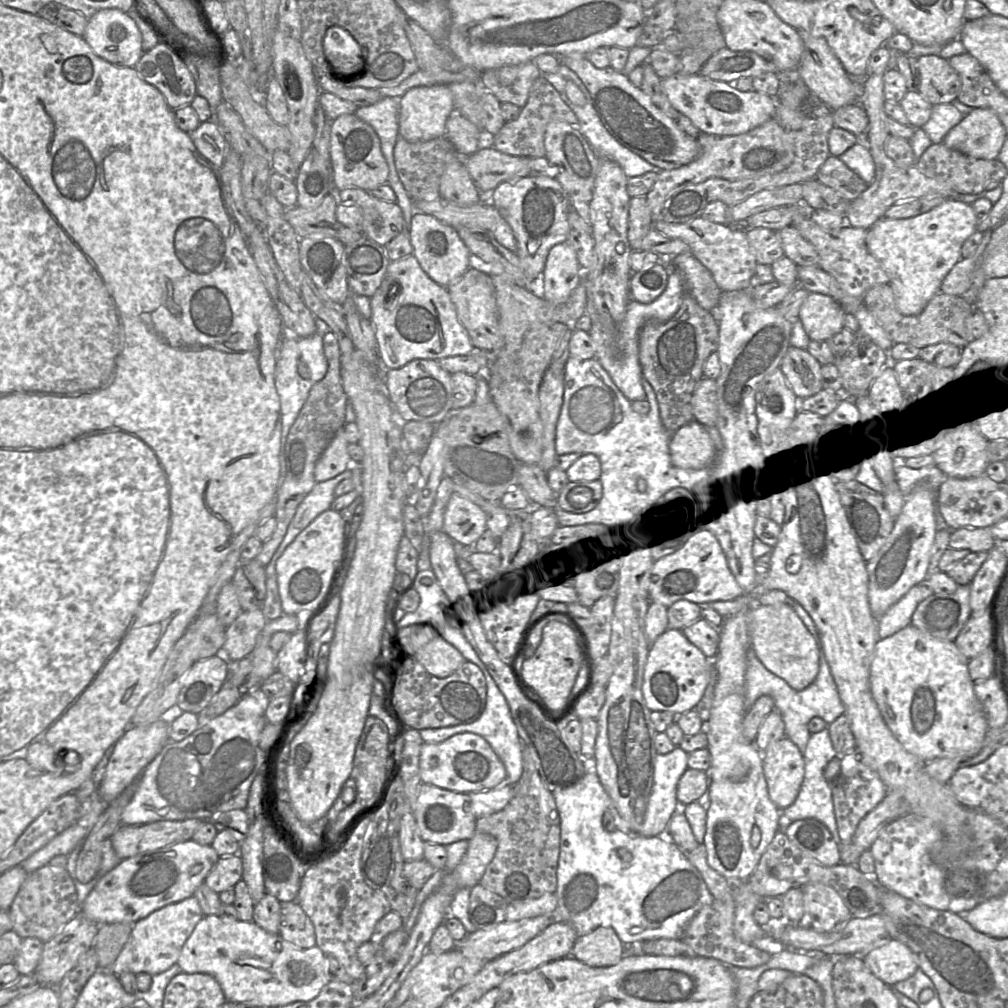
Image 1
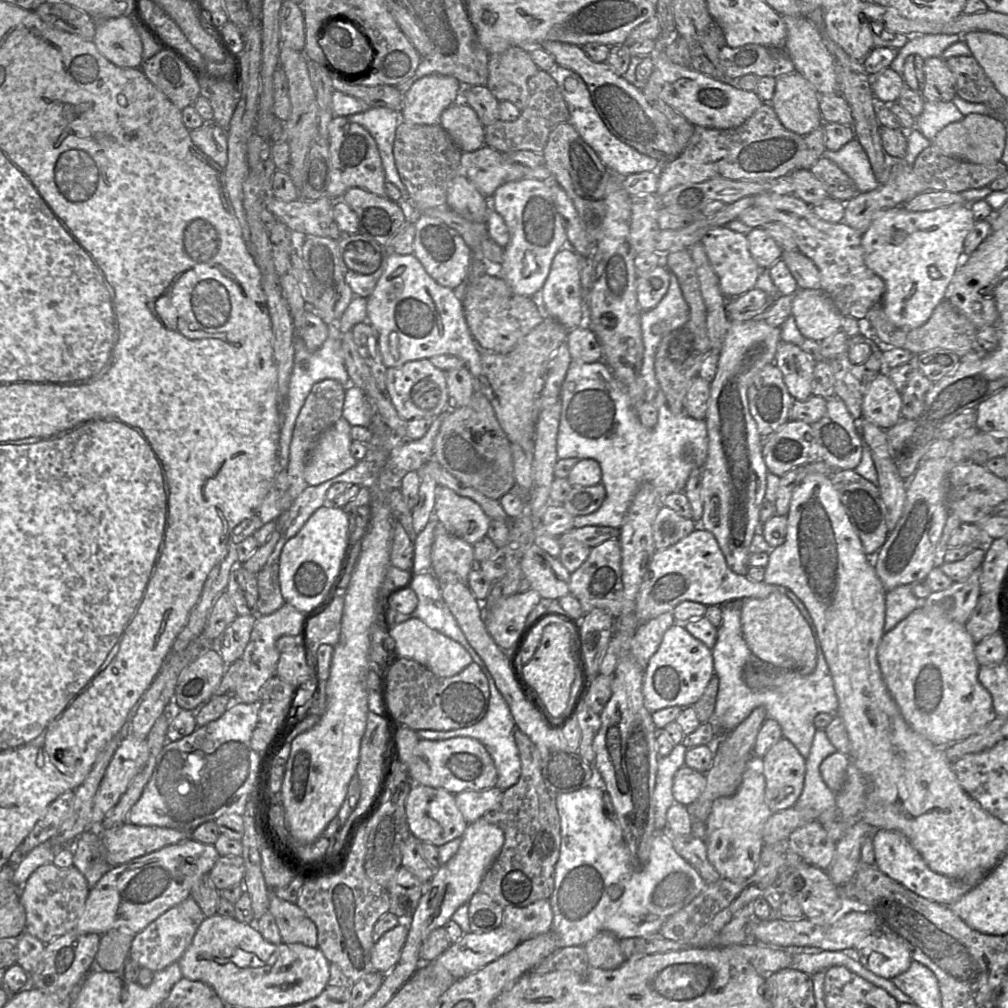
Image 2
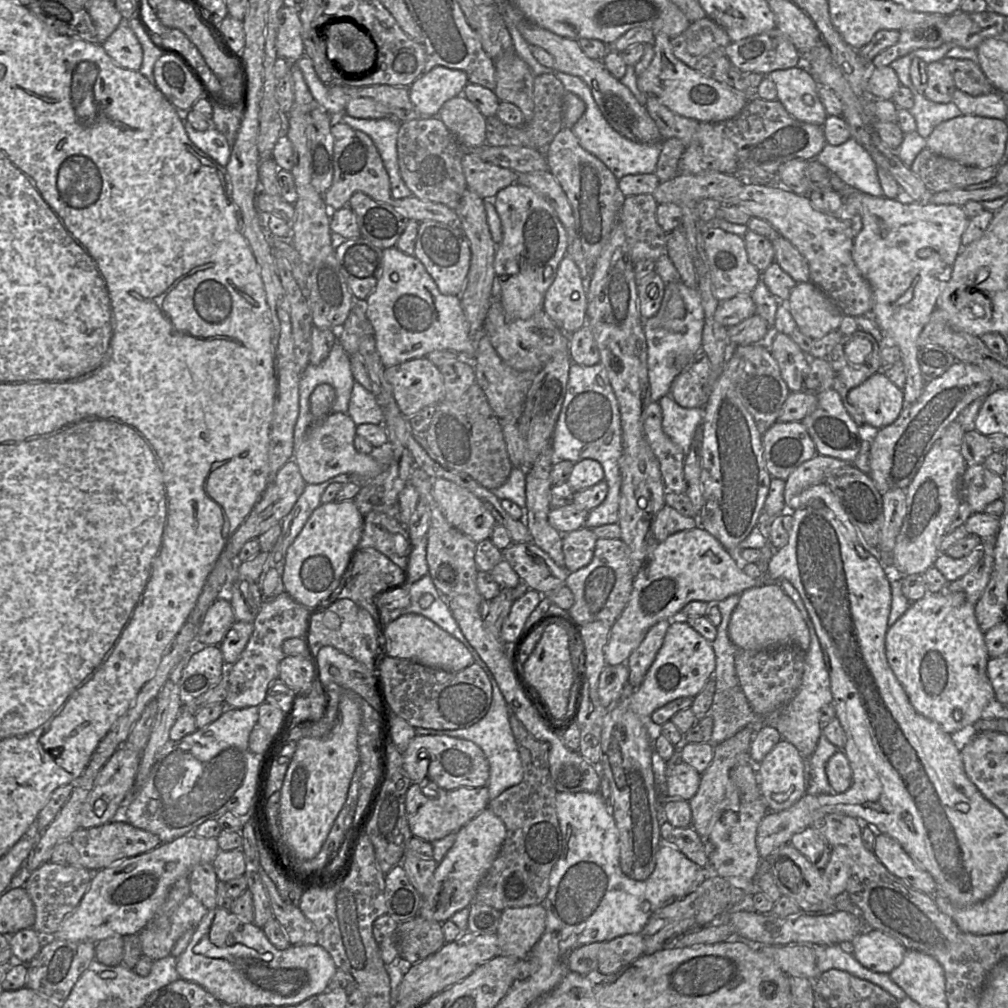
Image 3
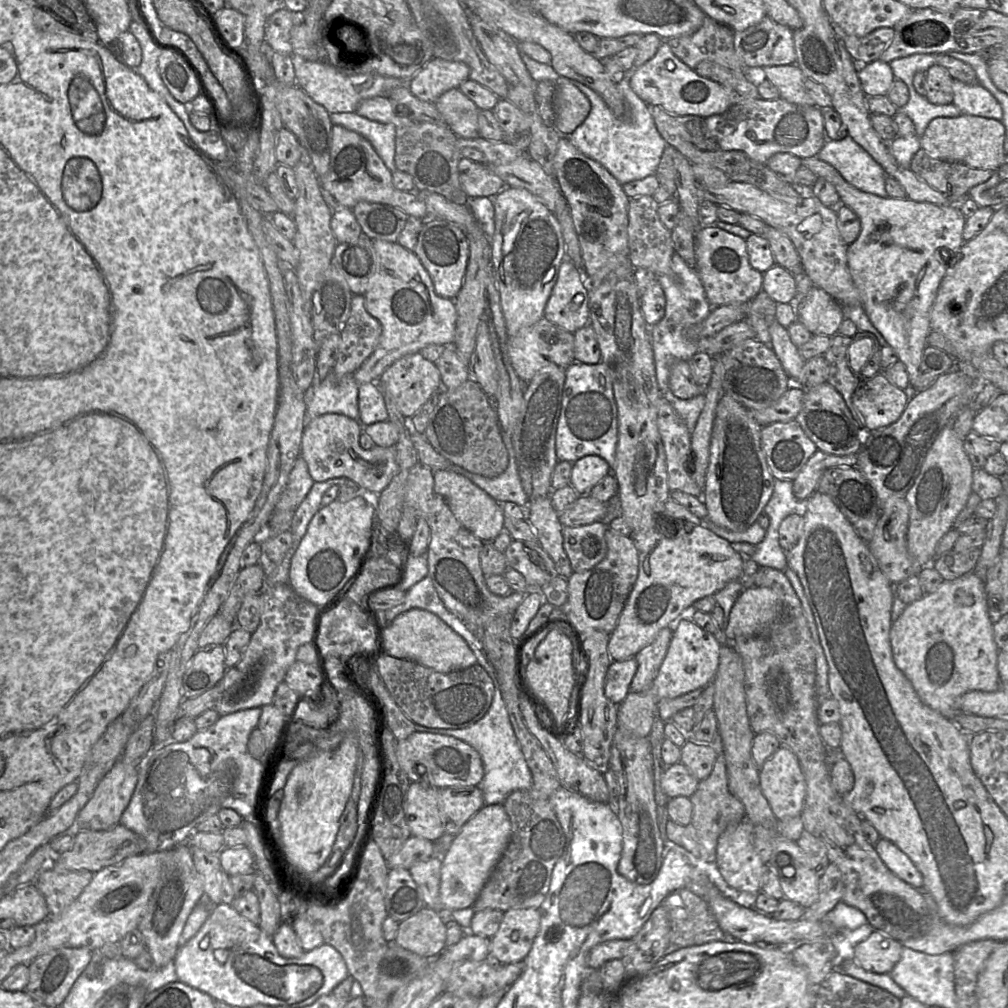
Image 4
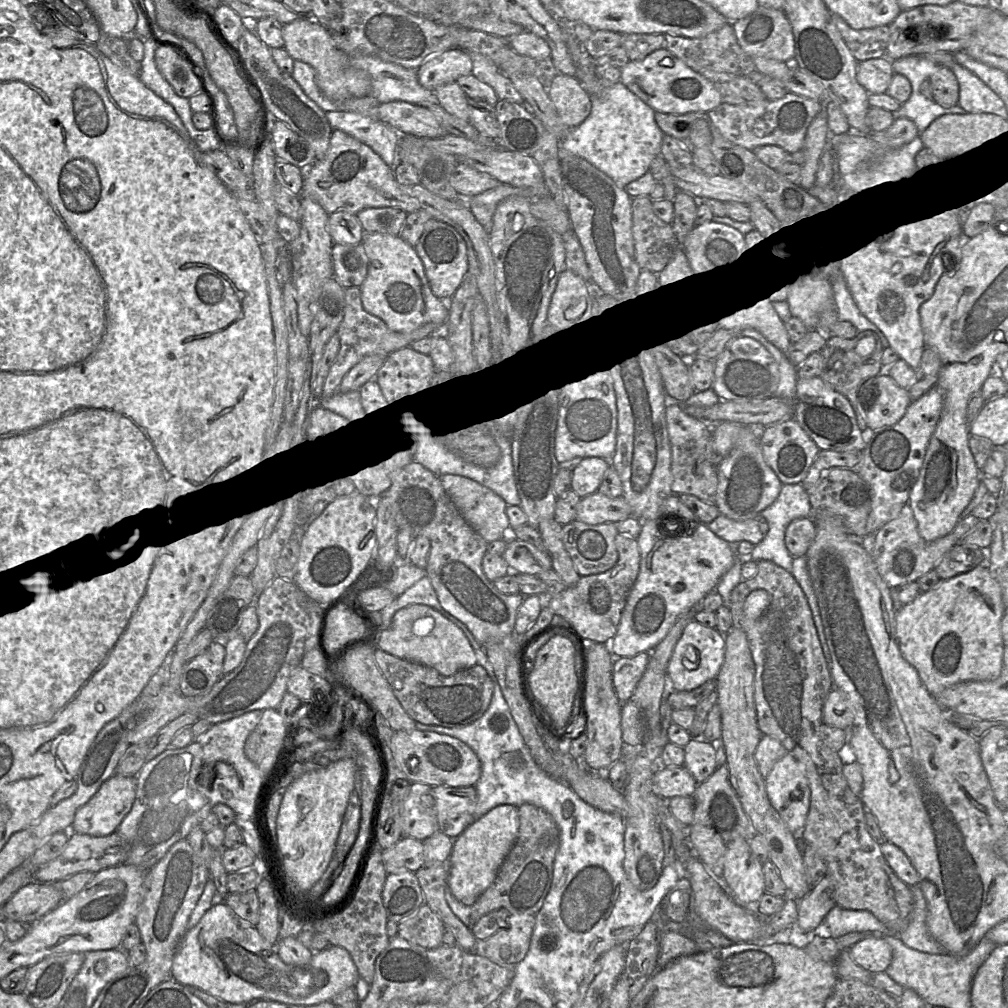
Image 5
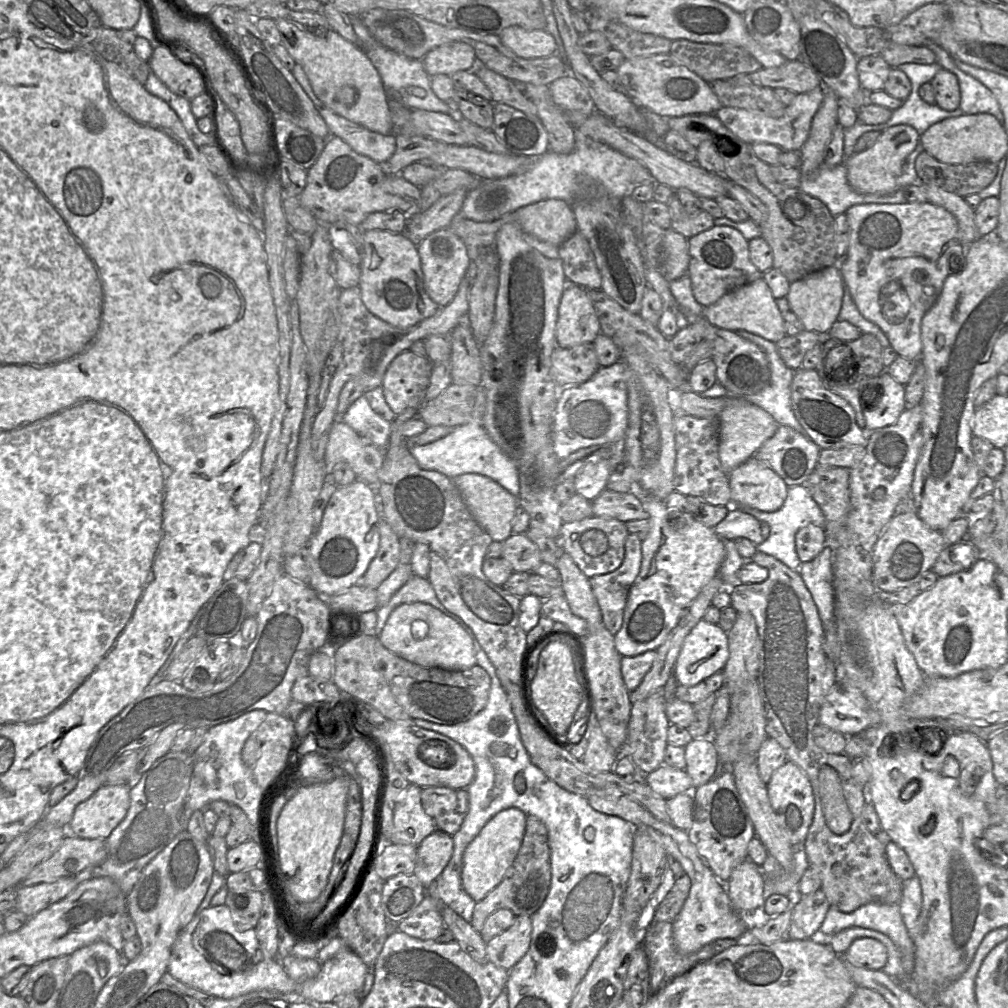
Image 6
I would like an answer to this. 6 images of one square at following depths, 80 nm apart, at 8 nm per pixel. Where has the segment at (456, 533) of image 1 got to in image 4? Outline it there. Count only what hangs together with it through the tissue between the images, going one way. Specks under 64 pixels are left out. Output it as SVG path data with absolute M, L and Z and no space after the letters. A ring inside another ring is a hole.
M435 471L434 490L444 498L451 512L463 527L484 543L491 542L504 529L505 516L502 504L494 500L468 478L452 471Z

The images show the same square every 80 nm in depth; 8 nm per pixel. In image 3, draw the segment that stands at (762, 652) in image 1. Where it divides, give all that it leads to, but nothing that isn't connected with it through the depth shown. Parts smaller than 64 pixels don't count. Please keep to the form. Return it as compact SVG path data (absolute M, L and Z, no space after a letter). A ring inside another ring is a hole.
M762 583L746 589L734 609L728 626L731 641L749 650L766 650L793 646L807 652L811 637L807 623L792 598L778 583Z

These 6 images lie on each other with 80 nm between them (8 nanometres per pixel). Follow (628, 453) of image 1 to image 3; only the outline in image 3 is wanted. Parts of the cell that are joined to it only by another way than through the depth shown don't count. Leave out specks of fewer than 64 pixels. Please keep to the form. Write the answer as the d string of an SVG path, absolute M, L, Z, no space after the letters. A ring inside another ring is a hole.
M571 362L566 392L551 447L555 460L569 460L576 463L588 458L598 461L603 467L608 492L603 502L588 512L584 527L593 528L618 523L622 482L619 460L623 451L621 418L606 369L600 362L592 366ZM670 394L661 397L658 403L662 410L663 431L687 455L696 429L702 423L704 407L681 407Z

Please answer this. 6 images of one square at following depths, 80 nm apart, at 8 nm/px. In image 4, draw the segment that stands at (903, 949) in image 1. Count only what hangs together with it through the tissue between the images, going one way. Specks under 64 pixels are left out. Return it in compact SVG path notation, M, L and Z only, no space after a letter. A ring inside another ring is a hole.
M879 931L872 933L853 947L853 958L863 969L879 974L891 972L901 958L901 942Z

